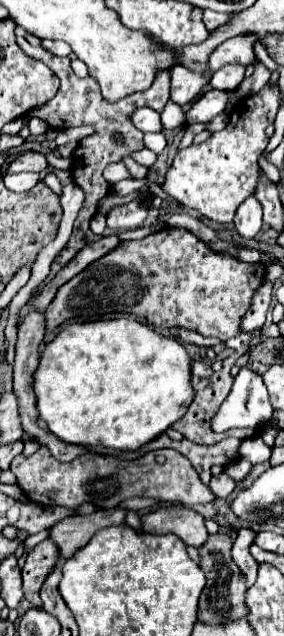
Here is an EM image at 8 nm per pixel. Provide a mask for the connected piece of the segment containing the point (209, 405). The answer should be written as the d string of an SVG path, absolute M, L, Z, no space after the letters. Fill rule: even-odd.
M257 329L257 331L252 331L251 333L240 333L234 338L231 338L225 342L226 346L235 350L236 353L233 353L231 357L227 357L225 359L225 363L223 363L223 369L219 371L219 373L213 373L211 377L207 377L207 379L201 379L201 377L193 377L193 387L195 387L195 399L193 399L193 403L189 406L187 410L187 415L181 419L181 421L177 421L175 423L175 427L173 429L177 429L177 431L181 431L185 438L199 443L199 445L213 445L213 443L219 443L221 439L225 439L225 437L239 437L239 439L247 439L247 437L253 437L253 435L257 435L259 431L255 429L231 429L231 431L227 431L227 433L223 433L223 435L217 435L217 433L211 433L211 427L209 427L209 423L211 423L211 417L217 413L217 409L219 409L219 405L221 405L221 401L225 401L225 397L229 395L229 391L231 391L231 385L233 385L233 377L231 377L231 367L235 365L235 361L239 359L240 356L245 354L248 351L248 346L250 341L260 333L261 329Z

